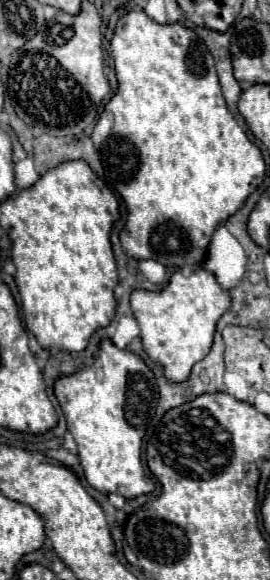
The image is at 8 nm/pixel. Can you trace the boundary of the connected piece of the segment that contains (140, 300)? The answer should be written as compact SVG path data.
M205 268L195 270L193 276L183 276L179 270L171 274L167 284L157 290L135 288L131 292L131 310L141 330L143 350L151 360L163 366L163 374L169 382L183 382L195 362L205 358L211 350L217 320L231 306L231 296L217 278Z

